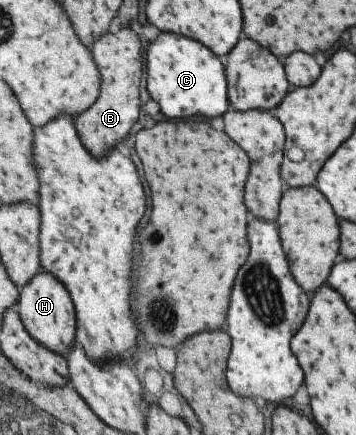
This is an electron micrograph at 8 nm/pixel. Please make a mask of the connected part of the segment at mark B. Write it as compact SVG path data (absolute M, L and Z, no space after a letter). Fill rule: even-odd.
M122 27L117 33L105 33L90 48L93 60L101 75L100 93L97 100L81 115L74 117L74 125L83 146L93 157L103 157L113 147L123 148L122 141L141 115L139 85L143 77L139 35Z

